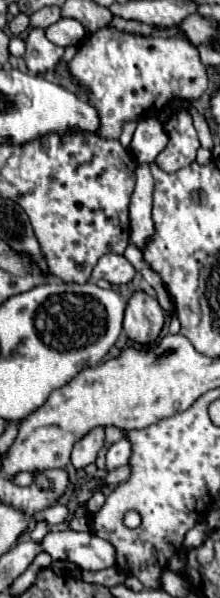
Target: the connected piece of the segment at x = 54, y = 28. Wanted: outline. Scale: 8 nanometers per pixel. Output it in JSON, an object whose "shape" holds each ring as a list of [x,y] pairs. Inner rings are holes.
{"shape":[[[61,18],[59,22],[51,24],[47,30],[47,38],[57,44],[57,46],[71,46],[71,44],[79,44],[85,36],[85,28],[79,20],[73,18]]]}

